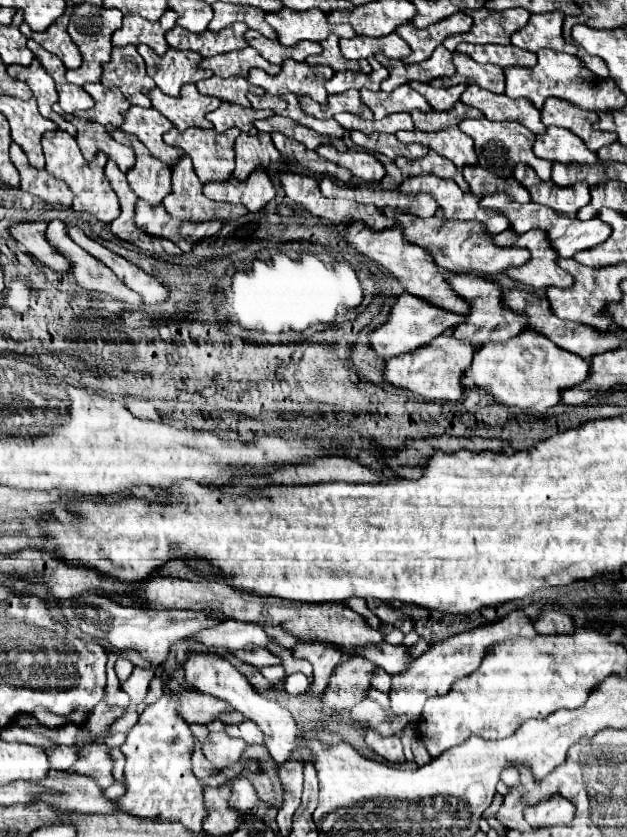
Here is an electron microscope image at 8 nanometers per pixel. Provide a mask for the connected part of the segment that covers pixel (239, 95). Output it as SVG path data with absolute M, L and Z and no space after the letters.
M209 77L209 79L201 79L197 83L197 89L199 89L201 95L213 95L213 97L219 97L221 101L251 107L251 103L247 99L247 93L253 87L245 77L227 77L227 79Z

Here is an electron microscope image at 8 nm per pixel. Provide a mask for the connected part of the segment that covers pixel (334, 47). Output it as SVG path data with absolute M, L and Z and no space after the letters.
M329 35L325 41L321 41L321 47L323 47L323 53L309 57L307 63L311 63L311 65L327 65L333 71L345 71L345 69L363 71L363 73L369 71L369 63L367 61L349 61L349 59L345 59L341 55L339 37L337 35Z

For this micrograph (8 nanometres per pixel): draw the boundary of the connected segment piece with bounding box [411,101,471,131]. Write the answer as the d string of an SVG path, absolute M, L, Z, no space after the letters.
M455 103L455 107L451 111L411 111L413 123L419 131L441 131L447 127L455 127L459 125L467 115L471 115L471 107L467 107L465 103Z

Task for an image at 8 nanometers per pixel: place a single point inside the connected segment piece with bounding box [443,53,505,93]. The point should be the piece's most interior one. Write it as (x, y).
(469, 72)

